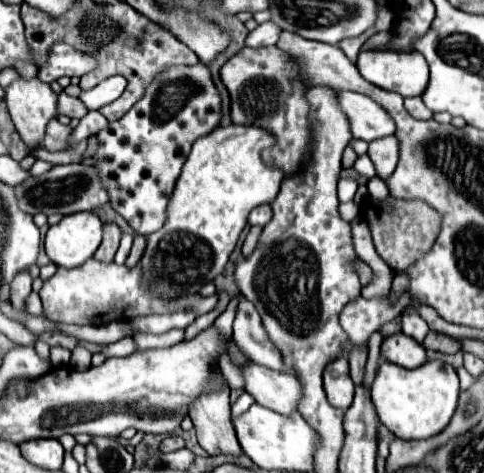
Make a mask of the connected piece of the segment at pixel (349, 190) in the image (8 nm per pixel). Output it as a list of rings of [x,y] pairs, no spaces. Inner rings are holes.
[[[343,177],[343,179],[339,181],[339,201],[341,201],[341,203],[353,201],[355,191],[357,191],[357,181],[355,181],[353,177]]]

